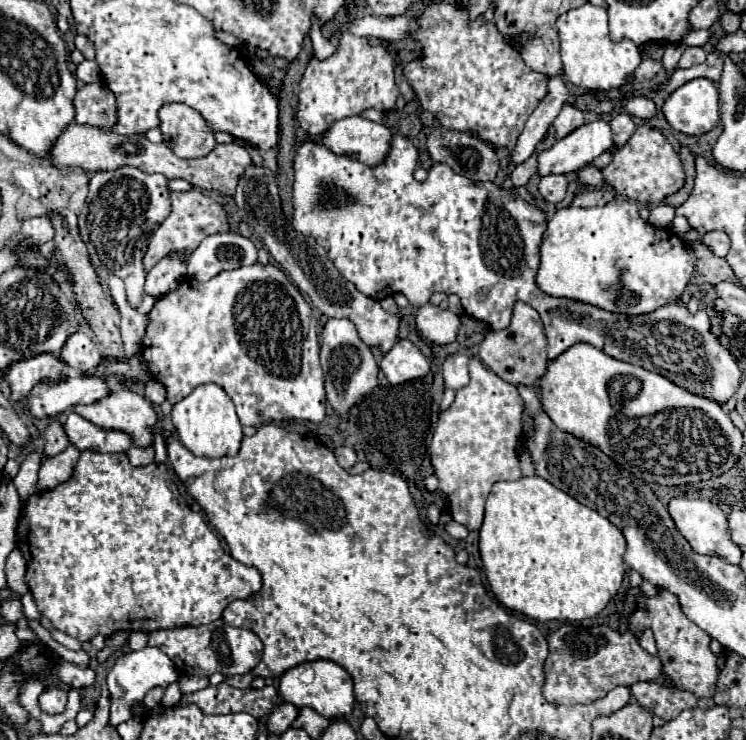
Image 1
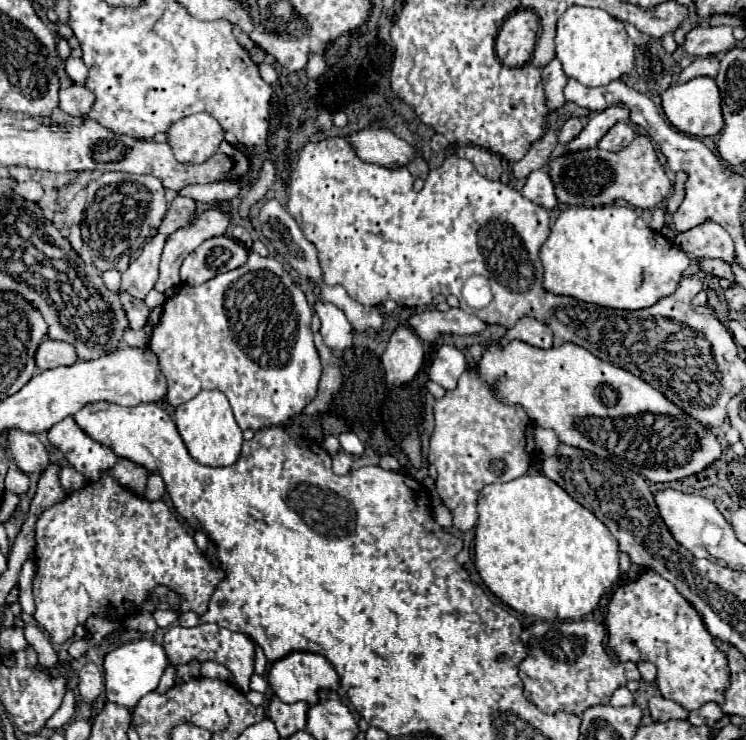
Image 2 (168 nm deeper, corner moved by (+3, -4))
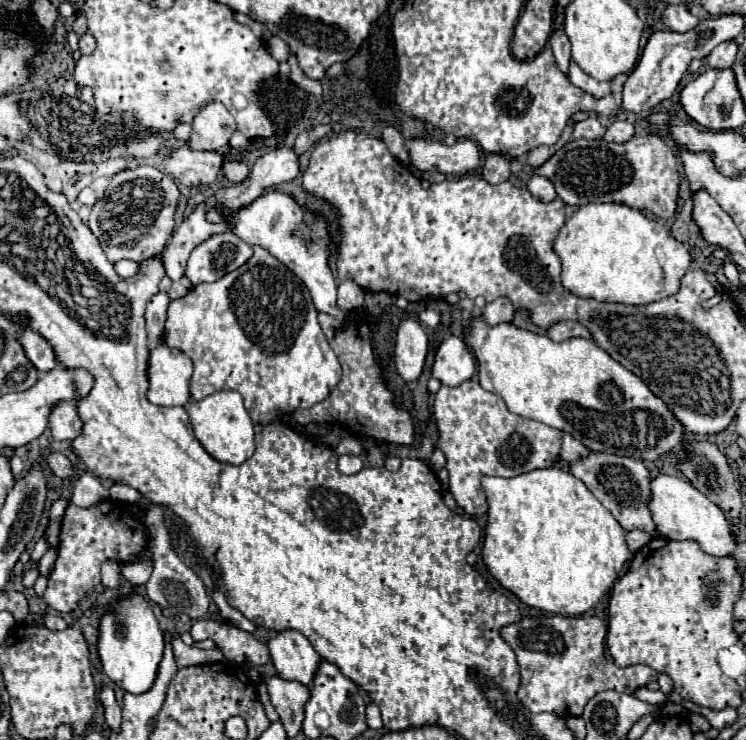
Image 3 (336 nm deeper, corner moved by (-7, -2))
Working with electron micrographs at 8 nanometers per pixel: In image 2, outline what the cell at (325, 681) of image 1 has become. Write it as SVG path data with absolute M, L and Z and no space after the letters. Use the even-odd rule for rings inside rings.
M290 652L288 656L270 664L266 678L268 678L268 684L274 690L274 694L288 704L298 702L298 700L316 704L320 688L332 688L332 690L338 688L338 676L336 676L332 664L324 656L314 654L314 652Z

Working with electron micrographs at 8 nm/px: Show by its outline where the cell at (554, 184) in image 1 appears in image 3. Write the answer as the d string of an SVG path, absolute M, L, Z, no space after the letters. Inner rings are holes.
M532 176L530 182L528 182L528 190L534 198L538 198L542 202L552 202L552 200L558 198L554 184L544 176Z

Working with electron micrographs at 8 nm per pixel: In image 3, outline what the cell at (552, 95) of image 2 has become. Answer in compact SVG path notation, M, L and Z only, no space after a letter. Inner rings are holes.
M564 32L562 34L552 34L550 46L554 50L556 66L560 68L562 74L568 74L568 66L570 66L570 40L564 36Z

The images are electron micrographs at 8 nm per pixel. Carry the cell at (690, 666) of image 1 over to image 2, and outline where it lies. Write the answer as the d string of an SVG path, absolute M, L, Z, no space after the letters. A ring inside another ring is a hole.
M646 570L638 580L620 586L612 594L606 630L608 648L620 662L640 664L644 660L658 668L658 688L664 698L678 702L686 710L696 710L706 702L724 704L724 690L730 684L728 658L716 648L696 608L658 572Z

